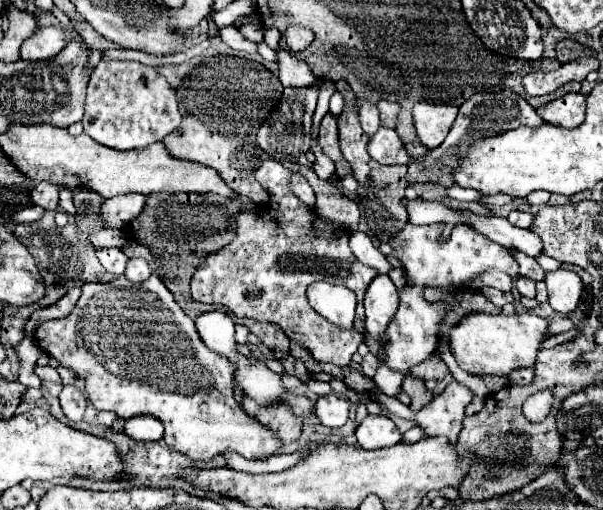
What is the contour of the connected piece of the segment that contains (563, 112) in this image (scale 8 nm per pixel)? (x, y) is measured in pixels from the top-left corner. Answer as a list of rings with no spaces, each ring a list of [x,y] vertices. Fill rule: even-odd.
[[[565,93],[559,99],[549,101],[547,105],[539,107],[537,113],[543,117],[545,123],[575,129],[585,119],[585,107],[587,107],[587,95],[585,93]]]

